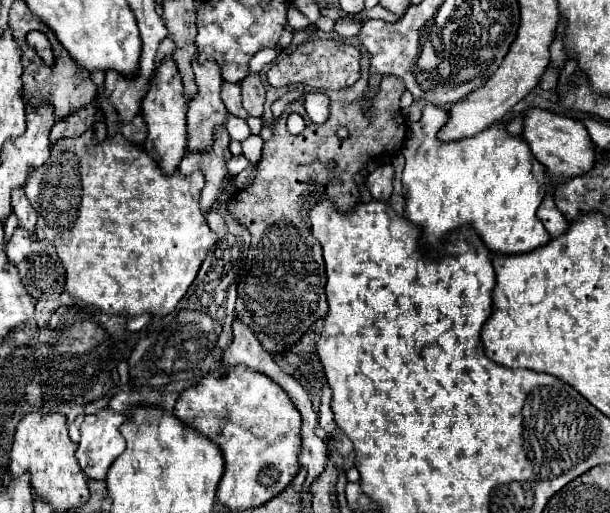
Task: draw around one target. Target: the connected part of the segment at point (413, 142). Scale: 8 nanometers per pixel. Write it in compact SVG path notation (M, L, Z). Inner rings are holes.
M426 106L422 110L422 118L410 124L408 138L402 146L402 154L406 158L406 168L402 174L406 218L420 228L422 246L428 250L444 250L446 238L464 226L474 228L492 254L526 254L546 246L552 236L538 218L538 208L546 196L546 168L532 156L528 144L518 136L508 136L502 122L486 128L474 138L442 144L438 142L436 132L444 126L446 118L448 112L444 108Z

